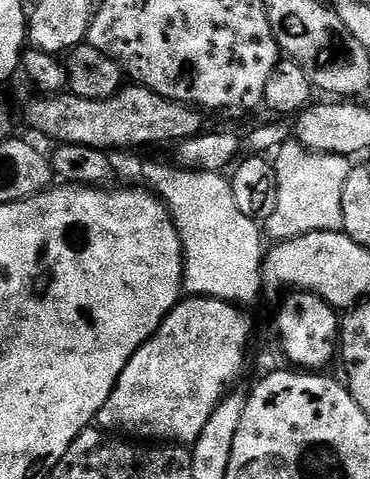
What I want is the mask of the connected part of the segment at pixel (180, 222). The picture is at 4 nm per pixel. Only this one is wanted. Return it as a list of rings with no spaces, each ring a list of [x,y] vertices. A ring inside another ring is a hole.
[[[128,154],[124,161],[119,161],[117,165],[117,173],[125,176],[125,181],[128,182],[143,182],[151,191],[155,192],[161,200],[164,201],[165,206],[168,208],[168,213],[172,216],[174,226],[178,230],[180,235],[180,241],[182,242],[182,250],[184,251],[184,282],[182,285],[183,291],[187,293],[189,297],[205,296],[206,298],[214,298],[215,300],[224,300],[228,304],[234,304],[237,306],[249,306],[256,299],[259,298],[260,292],[264,288],[264,273],[262,271],[264,267],[264,257],[266,255],[266,240],[262,235],[262,228],[259,223],[250,218],[246,218],[246,214],[242,214],[242,210],[238,210],[238,198],[236,197],[236,191],[232,188],[231,179],[221,176],[219,172],[191,172],[188,168],[181,168],[175,163],[169,162],[169,164],[163,164],[160,160],[143,160],[143,155],[140,154]]]

